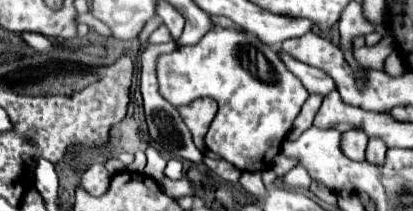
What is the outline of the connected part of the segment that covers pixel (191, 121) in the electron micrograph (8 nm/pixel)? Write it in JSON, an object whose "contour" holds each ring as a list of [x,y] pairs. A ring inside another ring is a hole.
{"contour":[[[200,99],[200,103],[190,103],[186,107],[178,107],[178,113],[180,117],[184,119],[186,127],[190,129],[192,137],[194,137],[194,143],[200,151],[206,151],[206,145],[204,145],[204,135],[210,127],[210,121],[214,119],[214,113],[216,113],[216,101],[214,99]]]}

